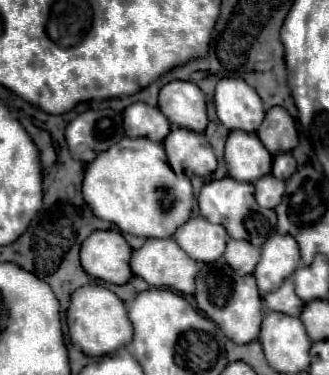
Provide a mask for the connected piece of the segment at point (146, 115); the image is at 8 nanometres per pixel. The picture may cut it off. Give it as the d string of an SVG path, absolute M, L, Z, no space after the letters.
M134 102L124 110L124 130L130 138L150 138L162 142L170 132L170 122L158 108L144 102Z

